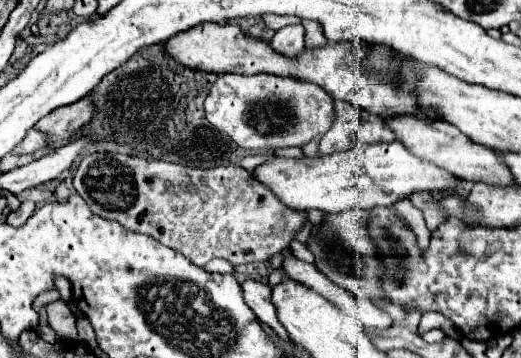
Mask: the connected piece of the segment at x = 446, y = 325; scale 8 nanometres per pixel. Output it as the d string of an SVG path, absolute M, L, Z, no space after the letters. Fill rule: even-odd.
M424 312L422 314L422 320L420 320L420 326L418 326L418 332L428 332L432 328L440 328L446 336L451 336L456 339L460 339L462 334L456 328L456 326L440 312Z

